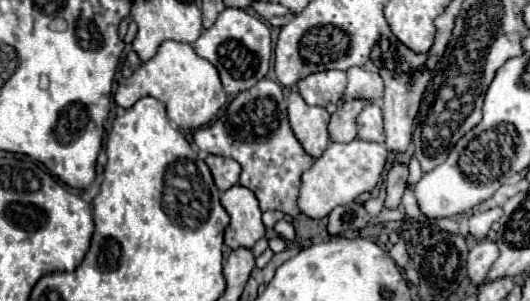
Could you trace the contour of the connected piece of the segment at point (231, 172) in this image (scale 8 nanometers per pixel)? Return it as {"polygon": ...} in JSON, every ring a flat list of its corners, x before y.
{"polygon":[[211,154,211,156,205,158,205,164,209,166,209,170,213,174,213,180,215,180,215,186,221,192,225,192,233,184,237,184,239,174,241,174,241,166,239,166,237,160,225,158,225,156,213,156]]}

